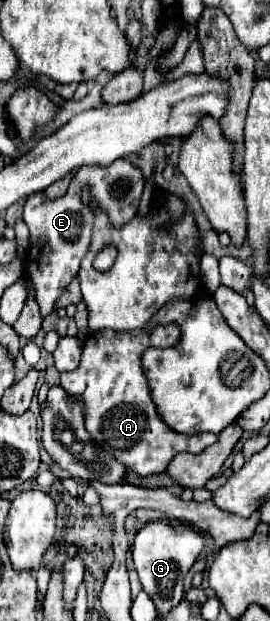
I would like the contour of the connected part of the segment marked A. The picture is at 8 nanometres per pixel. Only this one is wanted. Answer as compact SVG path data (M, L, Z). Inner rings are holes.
M177 323L155 325L151 331L143 331L141 337L123 335L119 331L97 331L85 339L81 363L75 371L61 373L61 387L71 395L79 395L85 401L85 427L111 457L123 463L139 477L163 473L169 461L181 453L201 453L205 447L217 441L215 433L175 433L157 413L147 383L141 353L151 347L167 349L181 339L181 327Z

